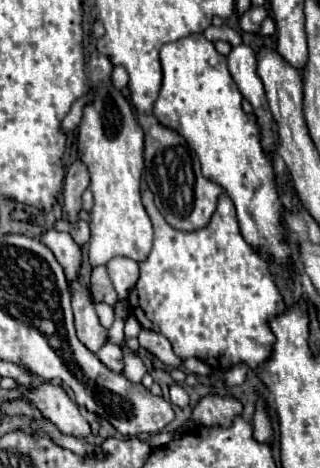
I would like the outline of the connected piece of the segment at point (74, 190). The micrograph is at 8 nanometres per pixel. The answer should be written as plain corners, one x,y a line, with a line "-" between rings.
75,160
65,176
65,186
63,186
63,206
65,206
65,218
75,224
79,220
81,212
81,194
89,186
89,174
87,168

